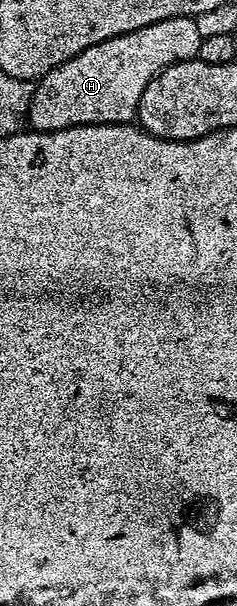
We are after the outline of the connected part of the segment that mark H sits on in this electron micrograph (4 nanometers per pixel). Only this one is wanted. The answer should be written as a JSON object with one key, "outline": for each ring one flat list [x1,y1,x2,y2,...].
{"outline":[[173,17,160,19,160,23,152,23,148,27,140,27,140,31,128,31,128,35,116,35,112,39,104,39,104,43,96,43,80,55,57,65,48,75,44,75,35,84,33,93,29,94,30,111,28,125,39,133,60,131,68,127,81,125,128,125,138,116,140,95,144,95,144,87,152,83,162,69,175,65,178,61,192,61,200,51,202,37,196,29,193,17]]}

